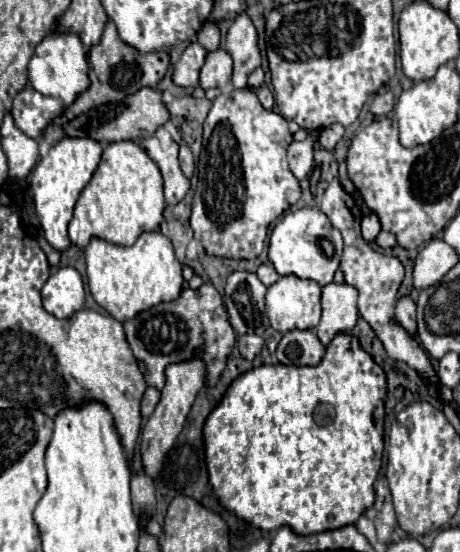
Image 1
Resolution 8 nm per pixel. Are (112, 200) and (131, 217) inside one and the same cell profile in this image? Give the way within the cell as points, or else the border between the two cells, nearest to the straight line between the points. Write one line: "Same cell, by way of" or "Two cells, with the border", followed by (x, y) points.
Same cell, by way of (134, 206)

